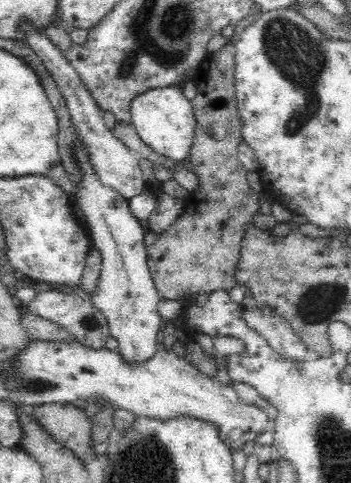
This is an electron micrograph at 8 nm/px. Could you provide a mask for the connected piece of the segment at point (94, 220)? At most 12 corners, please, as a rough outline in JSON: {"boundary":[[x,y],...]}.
{"boundary":[[79,141],[74,194],[103,258],[91,303],[122,360],[157,355],[164,324],[140,220]]}

